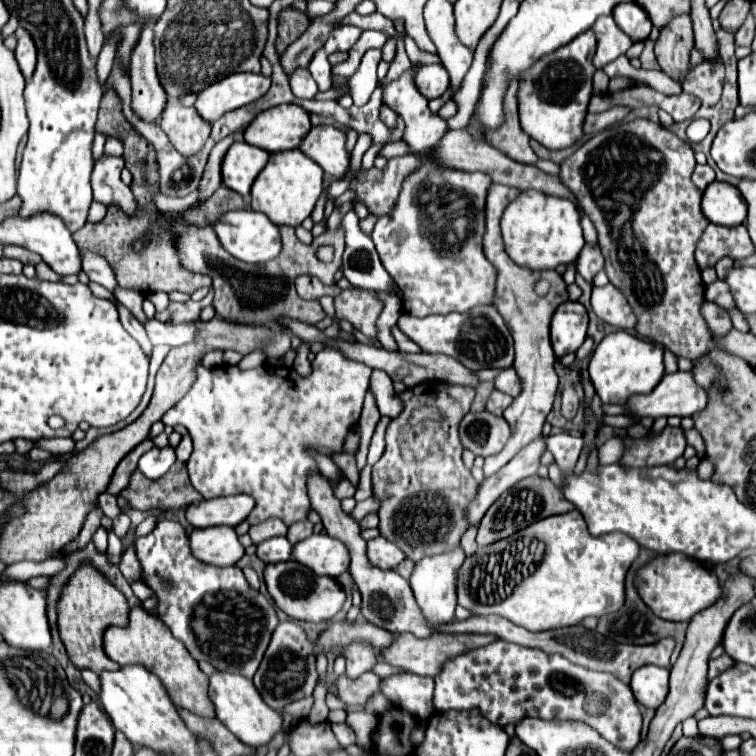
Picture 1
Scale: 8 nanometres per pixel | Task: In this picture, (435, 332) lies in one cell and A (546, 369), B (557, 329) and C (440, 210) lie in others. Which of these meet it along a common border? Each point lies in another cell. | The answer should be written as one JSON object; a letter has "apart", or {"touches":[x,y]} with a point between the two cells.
{"A":{"touches":[509,330]},"B":"apart","C":{"touches":[447,313]}}

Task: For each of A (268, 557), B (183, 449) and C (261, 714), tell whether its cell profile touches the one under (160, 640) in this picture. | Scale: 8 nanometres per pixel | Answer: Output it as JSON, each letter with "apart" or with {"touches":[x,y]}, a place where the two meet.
{"A":"apart","B":"apart","C":{"touches":[210,698]}}

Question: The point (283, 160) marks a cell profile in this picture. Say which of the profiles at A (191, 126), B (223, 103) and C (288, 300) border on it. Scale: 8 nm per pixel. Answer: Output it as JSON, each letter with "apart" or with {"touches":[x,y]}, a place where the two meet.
{"A":"apart","B":"apart","C":{"touches":[287,225]}}

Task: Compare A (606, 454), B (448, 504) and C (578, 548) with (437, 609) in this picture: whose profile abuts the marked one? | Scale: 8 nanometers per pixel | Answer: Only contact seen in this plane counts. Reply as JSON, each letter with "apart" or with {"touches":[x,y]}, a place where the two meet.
{"A":"apart","B":{"touches":[437,554]},"C":{"touches":[456,581]}}

